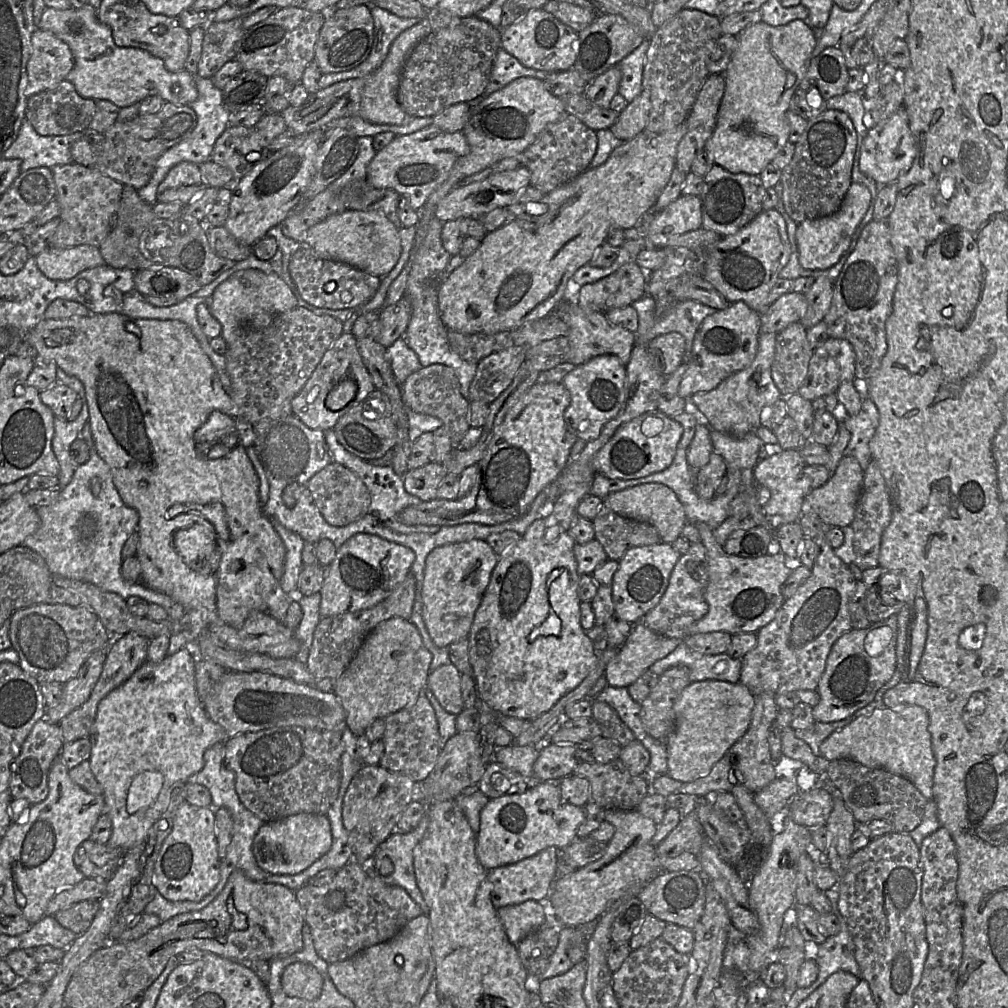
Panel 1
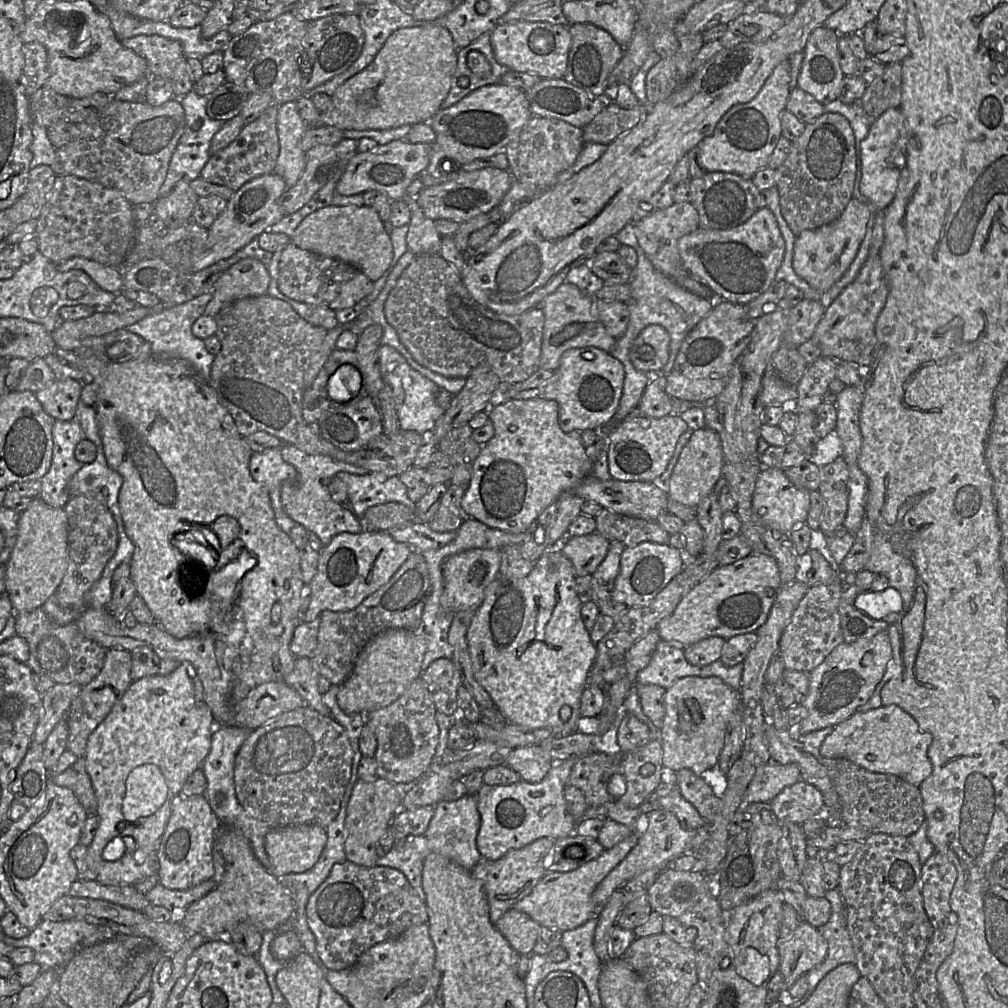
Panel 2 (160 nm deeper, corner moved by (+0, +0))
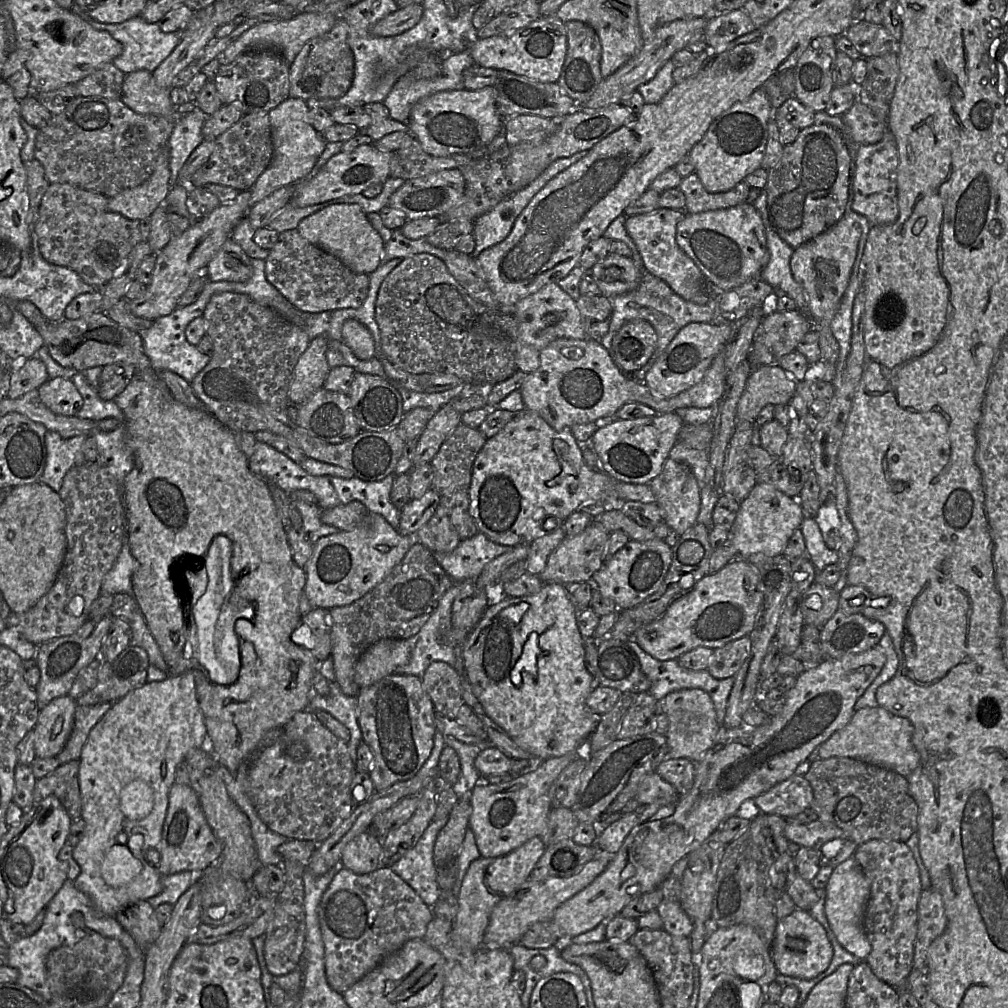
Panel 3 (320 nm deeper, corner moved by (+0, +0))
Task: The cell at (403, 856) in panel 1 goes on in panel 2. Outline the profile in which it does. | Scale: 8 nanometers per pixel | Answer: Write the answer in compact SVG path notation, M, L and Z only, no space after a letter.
M465 795L456 801L441 801L434 807L434 813L426 831L418 836L407 836L404 841L396 841L393 848L377 859L375 866L390 867L404 874L419 899L425 903L422 889L423 862L427 855L437 853L470 871L482 861L476 840L481 818L477 809L477 795Z

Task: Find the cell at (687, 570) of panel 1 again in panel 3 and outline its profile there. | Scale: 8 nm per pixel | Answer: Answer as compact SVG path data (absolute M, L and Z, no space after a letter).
M668 458L661 473L648 483L655 496L655 503L663 510L664 522L679 535L697 523L700 512L701 484L685 464Z

